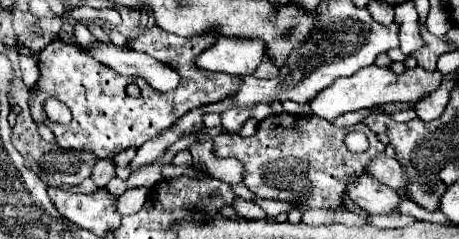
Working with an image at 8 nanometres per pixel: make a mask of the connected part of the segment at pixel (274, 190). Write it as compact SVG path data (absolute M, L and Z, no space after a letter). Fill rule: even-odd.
M280 114L280 116L270 116L258 124L258 130L250 138L242 138L236 134L220 134L214 138L214 154L218 158L238 158L244 164L244 184L250 188L254 194L262 198L274 198L274 200L286 200L294 202L304 208L338 208L340 202L344 200L344 188L346 180L350 180L356 174L366 172L366 166L370 158L376 152L382 152L386 146L378 142L376 134L366 128L364 124L356 124L352 128L338 128L332 122L312 116L312 118L302 118L294 114ZM362 130L368 136L368 150L362 154L354 154L346 148L344 138L348 132Z

